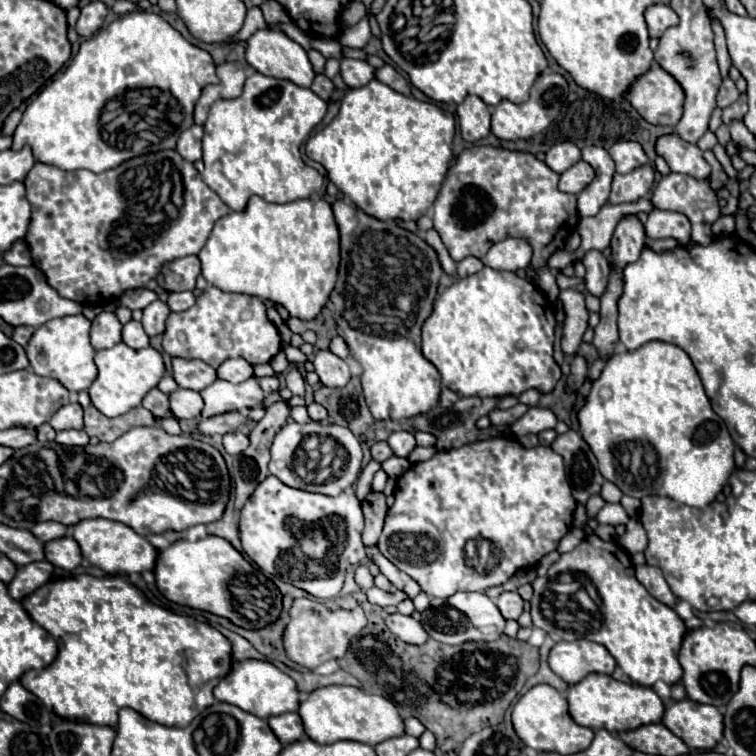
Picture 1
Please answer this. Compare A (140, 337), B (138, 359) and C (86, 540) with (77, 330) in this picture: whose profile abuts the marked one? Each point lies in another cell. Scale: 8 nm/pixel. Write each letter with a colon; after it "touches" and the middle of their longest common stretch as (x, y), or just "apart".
A: apart
B: touches (96, 368)
C: apart

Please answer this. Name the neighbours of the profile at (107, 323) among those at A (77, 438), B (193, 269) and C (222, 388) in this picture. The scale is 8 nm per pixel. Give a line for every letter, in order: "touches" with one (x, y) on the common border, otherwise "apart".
A: apart
B: apart
C: apart

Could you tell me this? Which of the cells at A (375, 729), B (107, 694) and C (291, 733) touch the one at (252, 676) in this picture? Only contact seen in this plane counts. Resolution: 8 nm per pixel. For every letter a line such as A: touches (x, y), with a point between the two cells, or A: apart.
A: touches (299, 702)
B: touches (221, 678)
C: touches (281, 713)

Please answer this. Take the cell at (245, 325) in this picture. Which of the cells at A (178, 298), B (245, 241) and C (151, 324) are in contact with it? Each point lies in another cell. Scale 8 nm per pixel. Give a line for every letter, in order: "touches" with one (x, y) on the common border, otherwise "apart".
A: touches (187, 308)
B: touches (236, 292)
C: touches (165, 323)

